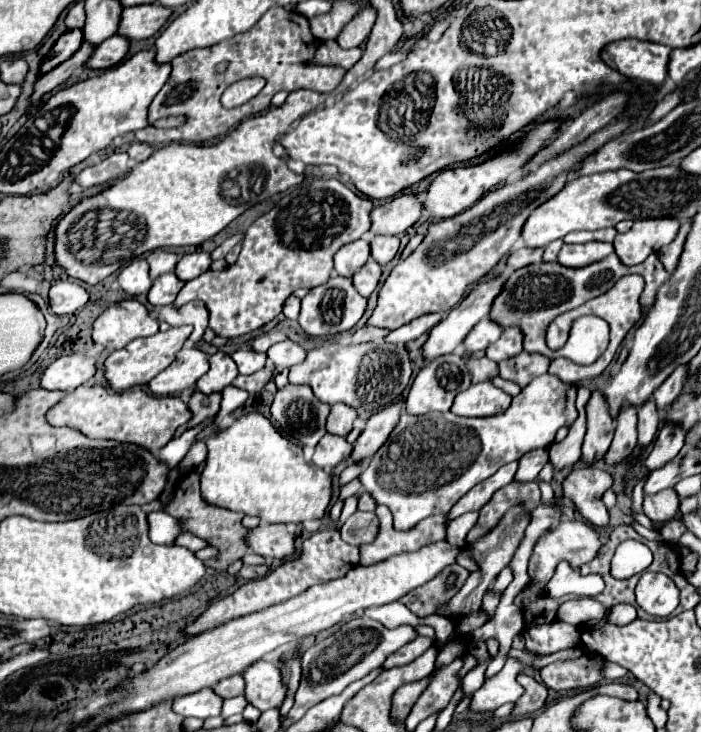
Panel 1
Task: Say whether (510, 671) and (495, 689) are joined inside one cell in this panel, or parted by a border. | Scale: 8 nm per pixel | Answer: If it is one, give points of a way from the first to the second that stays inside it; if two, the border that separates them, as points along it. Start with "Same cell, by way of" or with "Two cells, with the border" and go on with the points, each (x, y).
Same cell, by way of (500, 681)

